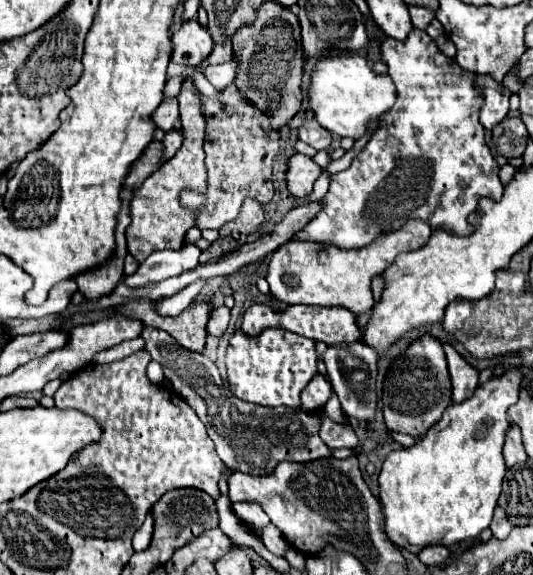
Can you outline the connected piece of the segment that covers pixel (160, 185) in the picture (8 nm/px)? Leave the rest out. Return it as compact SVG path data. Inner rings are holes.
M185 79L181 93L177 95L183 135L185 143L173 155L173 159L165 161L159 171L155 171L145 183L133 191L131 207L131 225L127 227L127 247L129 253L143 263L153 251L159 249L181 249L185 245L185 233L195 225L199 211L189 211L189 207L181 207L179 193L183 189L195 189L197 193L205 193L207 187L207 169L203 165L203 141L205 141L205 115L201 115L201 93L195 87L193 79Z

